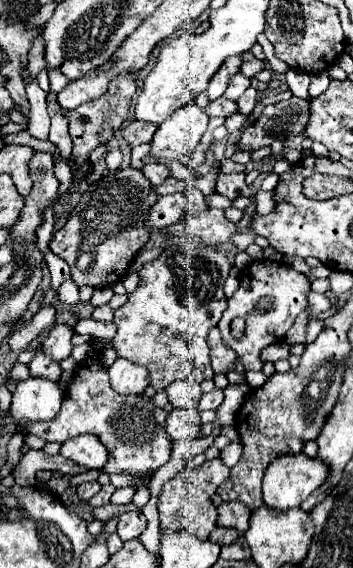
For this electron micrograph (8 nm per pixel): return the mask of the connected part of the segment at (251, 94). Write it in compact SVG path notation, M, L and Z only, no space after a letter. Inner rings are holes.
M250 86L250 88L238 98L238 110L240 110L242 114L250 116L252 110L254 110L254 106L256 106L256 88Z

